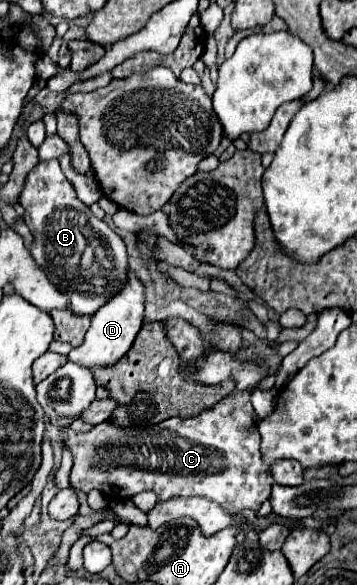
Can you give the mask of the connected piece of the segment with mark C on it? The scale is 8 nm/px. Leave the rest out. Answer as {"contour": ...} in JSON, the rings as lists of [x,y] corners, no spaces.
{"contour":[[[233,390],[229,396],[217,402],[217,406],[201,412],[199,416],[193,418],[173,416],[169,420],[163,420],[161,424],[145,428],[121,428],[113,422],[97,424],[89,432],[79,434],[67,428],[61,432],[61,444],[73,454],[71,486],[85,494],[89,494],[91,490],[99,490],[109,500],[127,500],[139,492],[153,490],[157,494],[157,502],[165,502],[167,498],[173,496],[183,498],[201,496],[221,504],[231,514],[239,514],[245,508],[255,512],[269,498],[273,478],[269,474],[269,468],[261,460],[259,452],[261,438],[257,434],[255,424],[259,422],[259,418],[249,398],[251,398],[249,392]]]}

